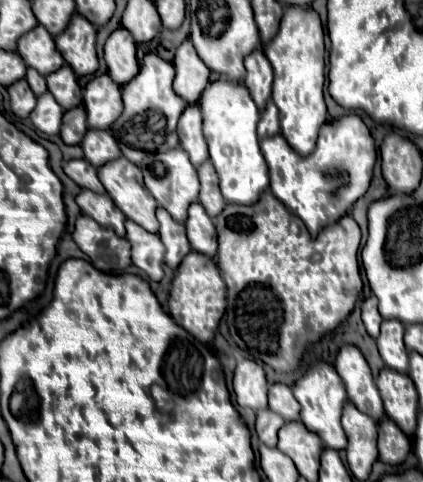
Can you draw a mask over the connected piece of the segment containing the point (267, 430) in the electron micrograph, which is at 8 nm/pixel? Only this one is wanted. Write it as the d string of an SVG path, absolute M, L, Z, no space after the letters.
M264 408L262 412L256 412L256 434L260 438L260 442L268 444L268 446L276 446L278 442L278 428L282 426L282 418L274 416L274 412L270 412L270 408Z

